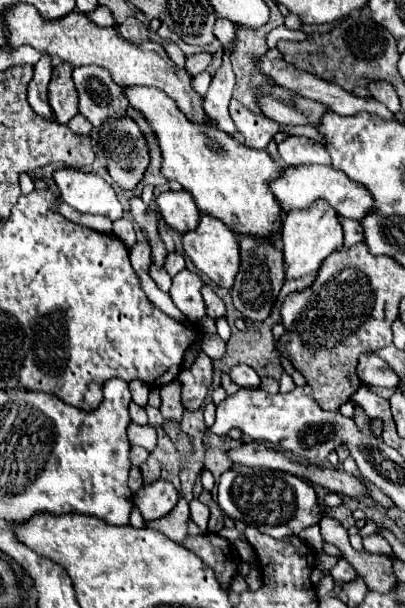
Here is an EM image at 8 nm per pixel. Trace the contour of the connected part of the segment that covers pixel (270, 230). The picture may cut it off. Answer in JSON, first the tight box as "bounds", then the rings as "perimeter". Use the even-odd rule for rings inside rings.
{"bounds":[123,86,283,240],"perimeter":[[[123,86],[123,92],[125,92],[125,98],[129,100],[129,106],[139,110],[145,116],[145,120],[149,122],[149,126],[153,128],[153,134],[159,142],[161,156],[163,156],[161,174],[167,180],[177,180],[187,192],[193,194],[193,200],[197,202],[197,206],[203,214],[209,214],[209,216],[223,220],[233,232],[251,234],[251,236],[269,236],[271,240],[275,238],[275,234],[281,228],[281,208],[279,208],[279,204],[267,184],[273,180],[273,176],[277,178],[281,174],[281,168],[283,168],[281,162],[271,160],[271,156],[265,150],[247,148],[245,144],[237,142],[227,132],[219,130],[215,124],[193,124],[177,108],[175,100],[171,100],[161,90],[141,88],[141,86],[135,86],[135,88]]]}

